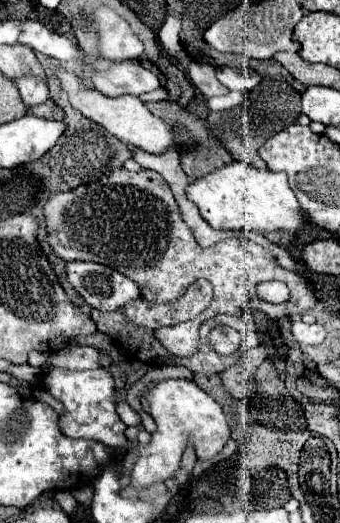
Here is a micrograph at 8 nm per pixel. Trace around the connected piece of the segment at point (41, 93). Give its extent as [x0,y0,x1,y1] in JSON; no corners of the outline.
[16,77,48,107]

